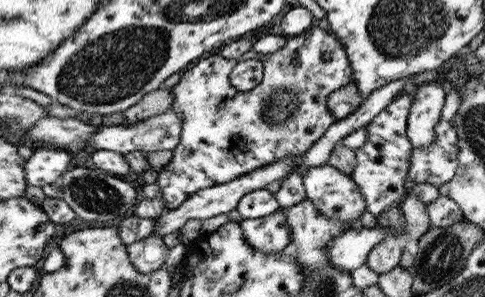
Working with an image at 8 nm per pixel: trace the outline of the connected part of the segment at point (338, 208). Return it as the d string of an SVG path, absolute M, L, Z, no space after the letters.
M327 163L323 165L310 166L310 169L304 171L302 175L302 184L305 190L305 196L314 203L314 206L324 217L336 219L336 221L352 221L357 225L358 217L362 211L366 211L364 198L358 190L358 186L349 175L332 168Z

